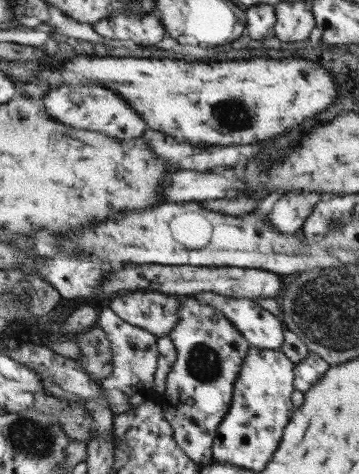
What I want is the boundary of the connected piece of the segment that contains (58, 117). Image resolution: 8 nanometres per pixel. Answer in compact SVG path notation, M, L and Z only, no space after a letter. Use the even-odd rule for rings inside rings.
M58 87L54 91L47 91L40 101L54 121L76 129L96 131L112 139L128 141L132 137L138 137L147 128L122 97L102 87Z

